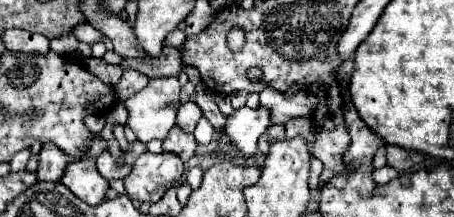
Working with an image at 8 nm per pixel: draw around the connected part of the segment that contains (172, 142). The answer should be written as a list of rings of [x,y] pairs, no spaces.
[[[173,128],[169,136],[163,140],[163,150],[179,156],[183,162],[187,162],[195,154],[195,148],[197,148],[195,136],[185,134],[183,130],[177,130],[177,128]]]

